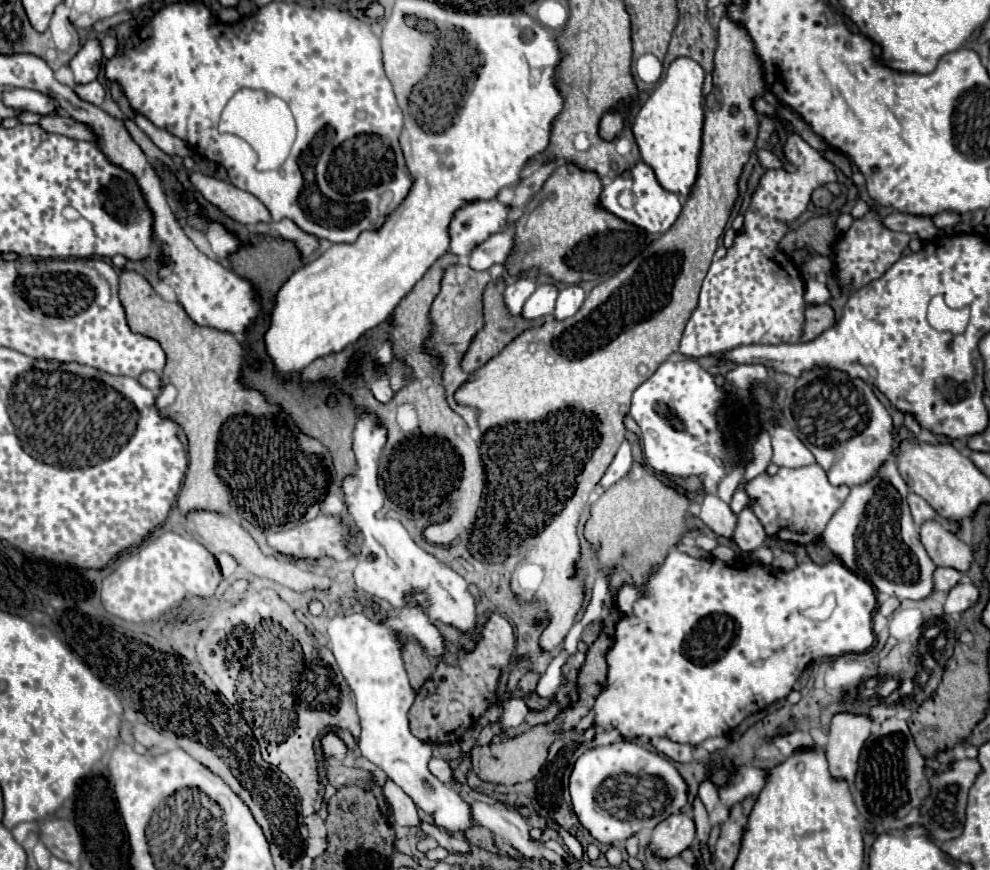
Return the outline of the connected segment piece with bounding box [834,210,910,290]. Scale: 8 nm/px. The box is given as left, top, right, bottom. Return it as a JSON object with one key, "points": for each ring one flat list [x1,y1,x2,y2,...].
{"points":[[868,212,864,218,854,220,850,230,836,242,834,252,838,254,836,258,836,270,840,276,840,284,844,288,862,288,870,284,872,280,880,278,902,254,902,250,908,246,910,236,904,232,890,232,880,224,880,218,876,212]]}

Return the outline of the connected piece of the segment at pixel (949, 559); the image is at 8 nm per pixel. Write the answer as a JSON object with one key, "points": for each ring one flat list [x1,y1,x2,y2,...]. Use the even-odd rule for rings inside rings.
{"points":[[934,520,924,522,920,526,920,540,936,566,958,568,958,572,968,572,974,560,972,548,956,534,948,532,942,524]]}

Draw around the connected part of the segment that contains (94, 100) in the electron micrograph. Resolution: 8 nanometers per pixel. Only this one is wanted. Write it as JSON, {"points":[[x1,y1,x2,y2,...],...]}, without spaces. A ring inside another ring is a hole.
{"points":[[98,80,94,82,88,82,88,84,76,84,74,86,74,92,84,100,84,102,90,102,94,106,100,106,104,102,104,88]]}

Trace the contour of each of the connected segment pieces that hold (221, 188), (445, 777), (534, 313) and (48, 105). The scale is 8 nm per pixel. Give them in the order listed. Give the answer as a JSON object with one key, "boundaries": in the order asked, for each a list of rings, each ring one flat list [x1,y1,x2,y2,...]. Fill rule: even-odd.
{"boundaries":[[[192,172,190,182,200,190,206,202,220,208,228,218,232,218,238,224,246,226,246,224,258,224,258,222,272,220,268,208,254,194,244,192,230,182,216,180,202,172]],[[430,758,428,768,430,768,430,772,432,772,436,778,440,778,442,782,452,782,452,780,454,780,454,778,452,778,452,768,450,768,450,764,448,764,446,760,442,760,442,758]],[[544,284,544,286,536,288,536,292,526,300,520,316,524,320,536,320,536,318,550,316,554,312,556,296,558,296,558,288,552,284]],[[16,88,16,90,10,90,10,92,4,92,2,94,2,102,6,106,12,106,12,108,20,108,20,110,26,110,26,112,34,112,34,114,56,114,56,102,42,94,42,92,36,92,36,90,24,90,24,88]]]}

